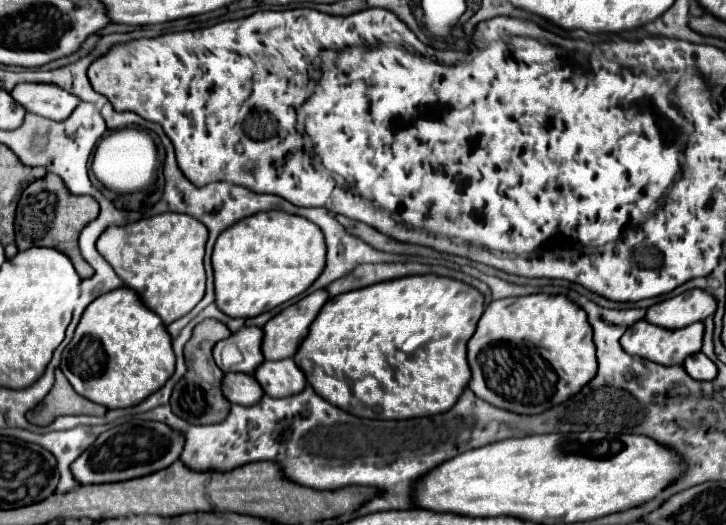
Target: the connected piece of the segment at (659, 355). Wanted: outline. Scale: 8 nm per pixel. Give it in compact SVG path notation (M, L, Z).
M641 320L623 334L621 344L623 344L623 350L631 356L639 356L663 366L675 366L675 364L681 366L687 356L697 354L701 350L703 334L705 334L703 324L691 324L691 328L681 328L681 330L665 330L665 328L649 324L647 320Z

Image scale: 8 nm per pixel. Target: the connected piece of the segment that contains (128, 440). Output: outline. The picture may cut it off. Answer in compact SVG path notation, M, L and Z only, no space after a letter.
M129 420L119 424L107 432L103 432L95 444L85 450L73 462L73 476L81 484L103 484L115 480L131 480L139 476L147 476L149 472L163 470L179 460L179 452L183 448L183 438L179 432L173 432L163 422L145 422L145 420Z

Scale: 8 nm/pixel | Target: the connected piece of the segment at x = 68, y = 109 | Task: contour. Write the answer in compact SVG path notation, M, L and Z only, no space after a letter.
M17 84L11 96L31 114L51 120L65 120L79 106L79 98L55 84Z

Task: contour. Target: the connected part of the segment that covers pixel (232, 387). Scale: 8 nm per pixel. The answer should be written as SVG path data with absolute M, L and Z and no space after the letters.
M225 374L223 378L223 394L231 404L253 406L263 398L263 388L255 380L253 374Z

